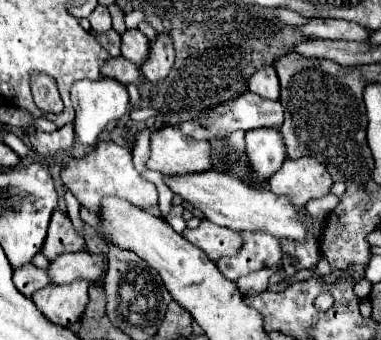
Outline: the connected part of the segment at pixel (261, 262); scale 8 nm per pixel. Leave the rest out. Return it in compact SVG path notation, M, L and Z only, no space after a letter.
M239 231L243 237L243 245L237 255L221 257L217 261L217 269L231 281L237 281L243 275L253 271L271 267L281 263L281 245L279 239L269 233L253 233L253 231Z

